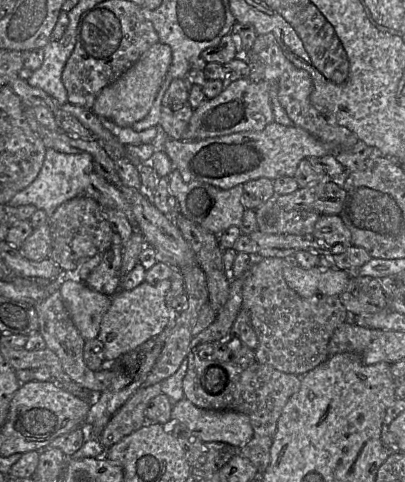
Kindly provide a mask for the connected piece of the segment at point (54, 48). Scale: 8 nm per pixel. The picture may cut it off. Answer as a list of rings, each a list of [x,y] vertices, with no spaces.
[[[79,17],[74,24],[68,24],[60,40],[50,40],[44,47],[42,65],[26,81],[32,87],[40,88],[59,103],[68,102],[67,91],[62,82],[63,68],[76,44]]]

